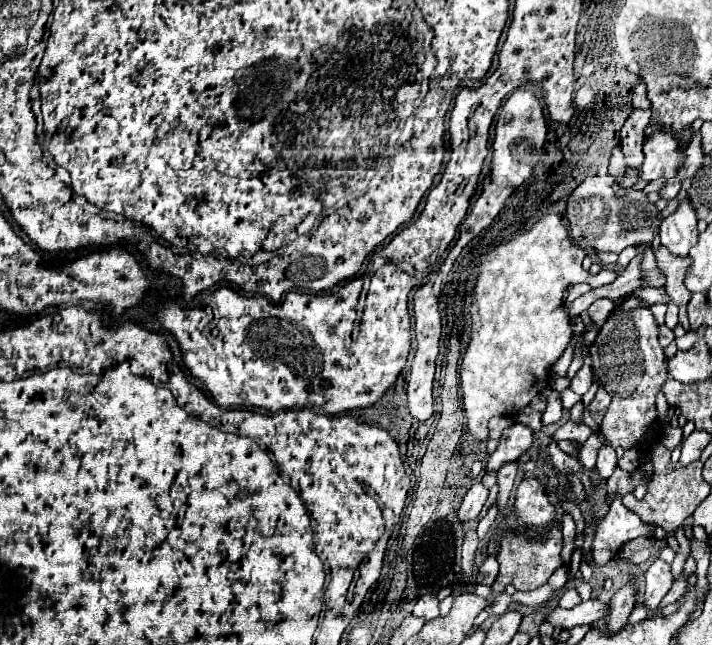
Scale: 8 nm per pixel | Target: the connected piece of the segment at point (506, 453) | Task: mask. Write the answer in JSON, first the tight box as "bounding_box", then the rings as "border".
{"bounding_box":[486,424,534,472],"border":[[[512,424],[500,436],[498,448],[490,454],[486,472],[498,472],[502,464],[518,460],[534,442],[534,432],[526,424]]]}

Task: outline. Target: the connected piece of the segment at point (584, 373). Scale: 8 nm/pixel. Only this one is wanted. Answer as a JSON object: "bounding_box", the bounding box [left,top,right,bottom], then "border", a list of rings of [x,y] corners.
{"bounding_box":[570,362,594,396],"border":[[[586,362],[580,370],[578,370],[578,374],[574,376],[574,380],[570,382],[570,388],[578,394],[578,396],[584,396],[588,390],[590,390],[590,386],[592,386],[592,380],[594,380],[594,374],[592,374],[592,368],[590,368],[590,364]]]}

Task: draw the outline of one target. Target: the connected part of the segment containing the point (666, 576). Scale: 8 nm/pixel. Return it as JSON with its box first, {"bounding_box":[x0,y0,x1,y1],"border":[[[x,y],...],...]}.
{"bounding_box":[646,560,674,610],"border":[[[654,560],[646,572],[646,608],[656,610],[674,582],[670,564]]]}

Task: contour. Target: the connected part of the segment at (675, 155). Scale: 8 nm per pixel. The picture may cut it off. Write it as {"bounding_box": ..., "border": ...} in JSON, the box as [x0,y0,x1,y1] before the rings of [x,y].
{"bounding_box":[640,132,686,182],"border":[[[660,132],[646,138],[644,164],[640,166],[640,180],[650,182],[656,178],[672,178],[686,158],[686,146],[680,146],[672,136]]]}

